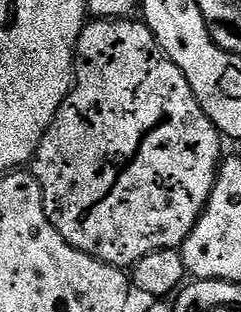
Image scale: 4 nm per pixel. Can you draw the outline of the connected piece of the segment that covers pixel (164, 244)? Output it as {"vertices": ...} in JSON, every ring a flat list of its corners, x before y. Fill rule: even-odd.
{"vertices":[[109,18,92,20,85,25,76,45,76,69,72,91,68,93,62,108,58,108,55,120,42,136,42,144,38,144,34,159,34,173,42,188,44,207,50,224,58,228,60,235,74,249,86,252,106,264,121,268,135,266,138,260,150,256,150,252,183,247,184,241,198,224,210,200,222,161,222,153,220,154,222,135,206,116,206,112,202,112,194,92,190,92,190,84,186,84,186,76,182,76,182,72,178,72,175,64,164,55,162,48,156,43,154,32,150,32,150,28,144,25,143,21,132,21,128,18]]}

